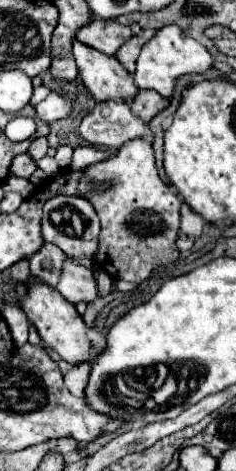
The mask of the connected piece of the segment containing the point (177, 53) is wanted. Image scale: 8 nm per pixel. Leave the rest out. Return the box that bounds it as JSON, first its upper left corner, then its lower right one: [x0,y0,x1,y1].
[133,27,215,99]

